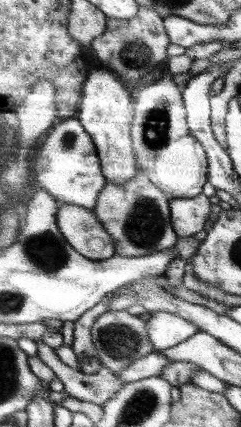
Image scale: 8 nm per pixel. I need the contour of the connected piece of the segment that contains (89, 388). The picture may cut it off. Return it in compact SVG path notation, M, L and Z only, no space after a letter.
M45 341L38 342L39 357L48 367L52 368L56 374L56 382L64 385L64 391L69 396L80 399L80 401L96 403L101 407L124 387L124 382L120 382L108 367L101 367L97 373L92 375L84 375L62 363L62 360L56 357L55 349L46 345Z

